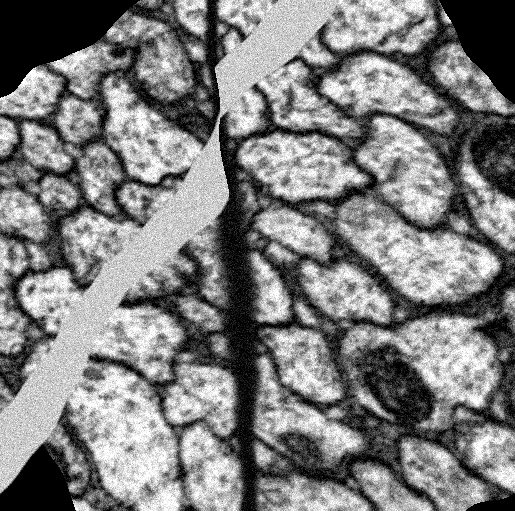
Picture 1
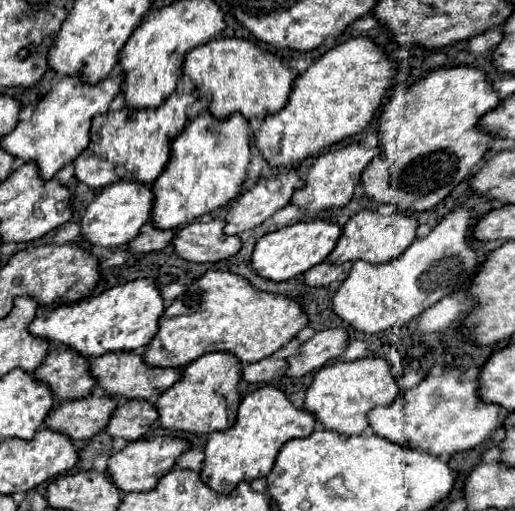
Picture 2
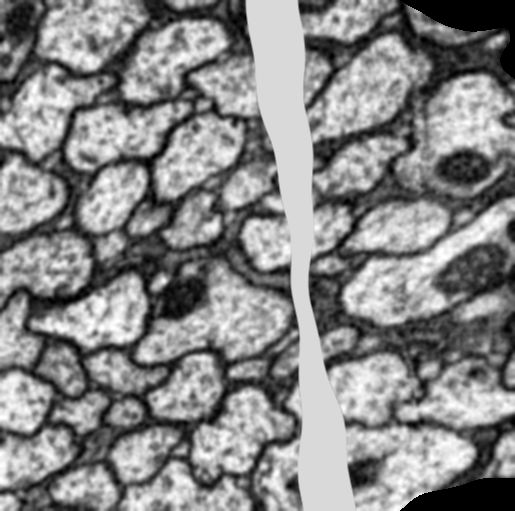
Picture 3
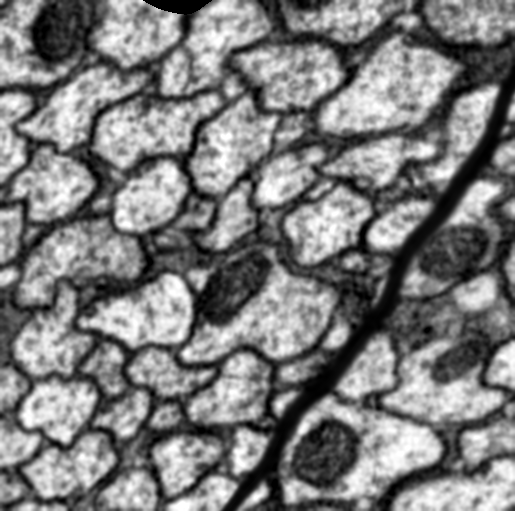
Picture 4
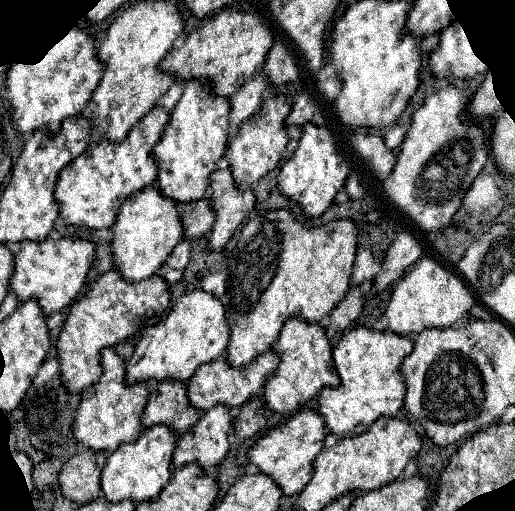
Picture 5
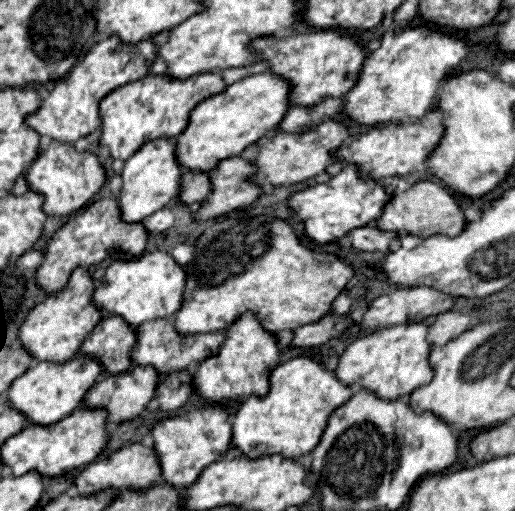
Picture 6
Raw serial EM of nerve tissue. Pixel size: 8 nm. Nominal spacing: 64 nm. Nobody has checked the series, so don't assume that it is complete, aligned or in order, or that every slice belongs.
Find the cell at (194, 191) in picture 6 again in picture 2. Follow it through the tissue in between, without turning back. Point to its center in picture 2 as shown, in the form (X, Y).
(152, 239)

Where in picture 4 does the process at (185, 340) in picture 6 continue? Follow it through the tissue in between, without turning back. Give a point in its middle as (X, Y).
(158, 369)

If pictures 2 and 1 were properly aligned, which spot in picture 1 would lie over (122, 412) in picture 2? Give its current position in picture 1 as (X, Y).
(71, 186)

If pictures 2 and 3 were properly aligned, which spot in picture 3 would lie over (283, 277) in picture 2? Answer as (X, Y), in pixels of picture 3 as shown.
(262, 274)

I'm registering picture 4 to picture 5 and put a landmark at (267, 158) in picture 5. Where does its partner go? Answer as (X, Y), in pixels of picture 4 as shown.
(295, 186)

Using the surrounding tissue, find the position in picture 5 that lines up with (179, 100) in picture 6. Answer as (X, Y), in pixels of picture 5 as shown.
(143, 142)

